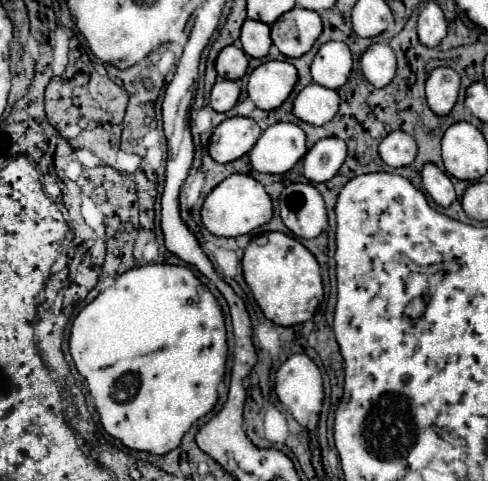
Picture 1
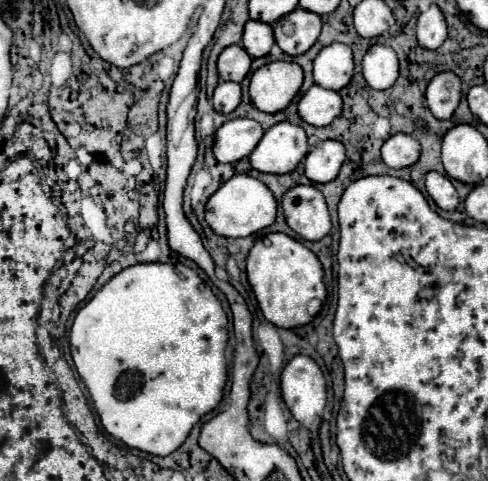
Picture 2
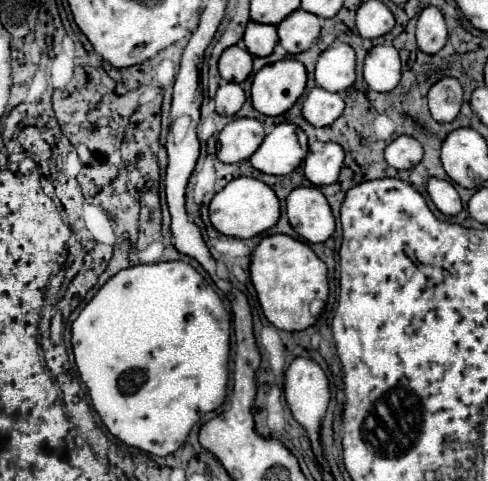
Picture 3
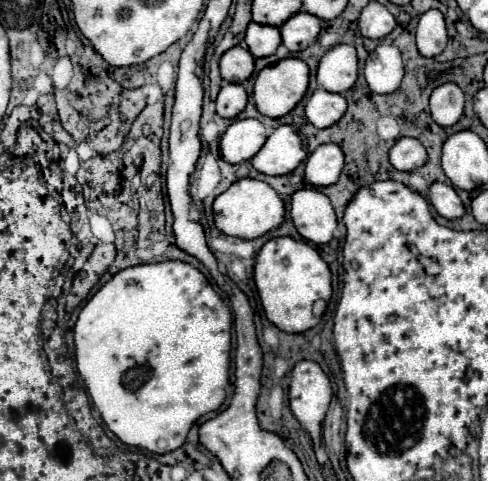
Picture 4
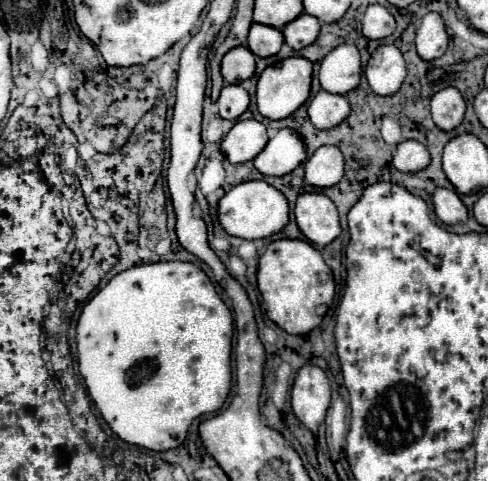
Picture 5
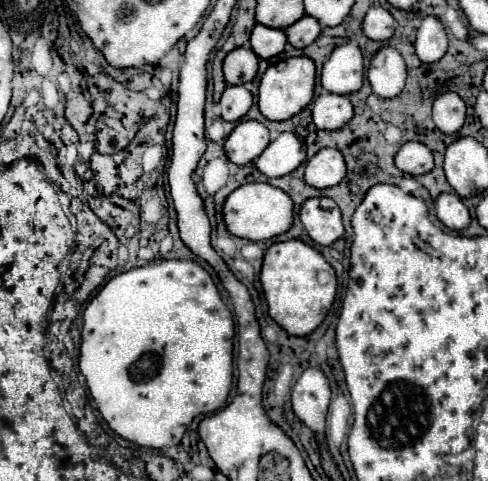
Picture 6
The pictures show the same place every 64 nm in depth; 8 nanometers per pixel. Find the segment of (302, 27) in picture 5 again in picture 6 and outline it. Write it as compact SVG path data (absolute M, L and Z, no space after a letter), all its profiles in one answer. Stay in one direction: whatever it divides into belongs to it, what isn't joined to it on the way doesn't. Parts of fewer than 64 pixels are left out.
M302 16L296 24L288 26L284 34L288 36L288 44L294 48L306 48L320 36L320 22L312 16Z

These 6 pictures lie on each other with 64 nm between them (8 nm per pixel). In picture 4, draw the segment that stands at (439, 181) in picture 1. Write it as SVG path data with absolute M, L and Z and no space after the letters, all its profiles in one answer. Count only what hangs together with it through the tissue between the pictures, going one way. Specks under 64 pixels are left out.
M434 182L428 190L430 202L436 208L436 212L448 220L456 220L464 216L464 206L460 196L456 194L454 186L444 184L444 182Z

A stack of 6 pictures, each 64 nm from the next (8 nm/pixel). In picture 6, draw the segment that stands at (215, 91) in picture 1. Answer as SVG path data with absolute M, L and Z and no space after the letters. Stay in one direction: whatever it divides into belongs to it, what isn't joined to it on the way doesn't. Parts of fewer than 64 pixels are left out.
M226 86L220 98L220 106L224 120L240 120L252 106L252 94L244 86Z

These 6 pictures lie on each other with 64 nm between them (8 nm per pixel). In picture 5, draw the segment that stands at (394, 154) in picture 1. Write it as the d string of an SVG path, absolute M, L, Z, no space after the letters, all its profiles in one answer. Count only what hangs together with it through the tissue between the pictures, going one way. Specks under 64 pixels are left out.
M404 140L392 154L392 164L400 172L418 172L430 164L430 154L424 144L416 140Z

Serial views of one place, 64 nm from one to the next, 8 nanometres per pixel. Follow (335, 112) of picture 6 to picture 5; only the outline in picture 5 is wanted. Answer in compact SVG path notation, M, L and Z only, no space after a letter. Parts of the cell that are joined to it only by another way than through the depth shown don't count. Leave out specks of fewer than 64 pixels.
M320 90L310 102L308 102L308 118L316 128L334 128L342 120L346 120L350 114L350 104L346 96L330 94L326 90Z

